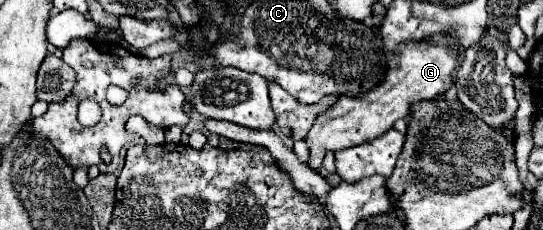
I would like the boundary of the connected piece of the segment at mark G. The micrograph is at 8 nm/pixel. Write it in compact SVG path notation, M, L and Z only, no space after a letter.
M438 36L424 42L404 42L394 52L388 54L388 74L374 90L362 96L340 96L328 112L320 114L314 128L306 136L306 144L310 150L308 166L320 170L324 154L330 150L344 150L368 142L384 130L390 130L396 120L406 118L412 120L412 106L418 102L434 100L442 96L450 86L456 70L458 42L454 36Z

